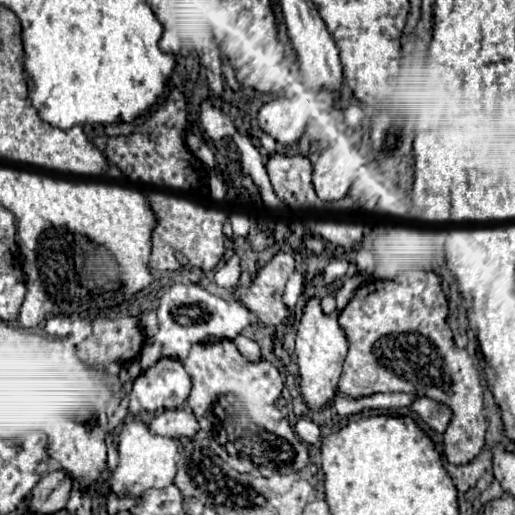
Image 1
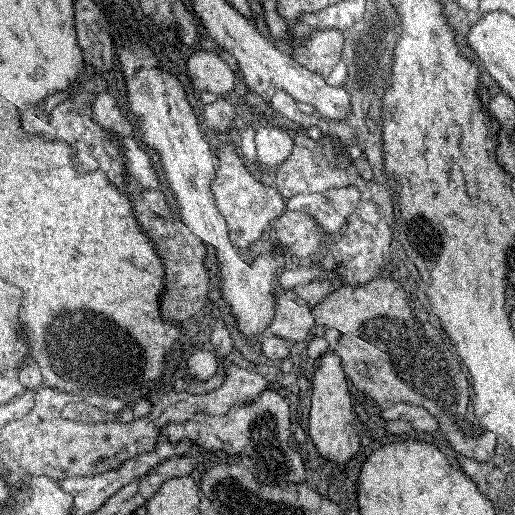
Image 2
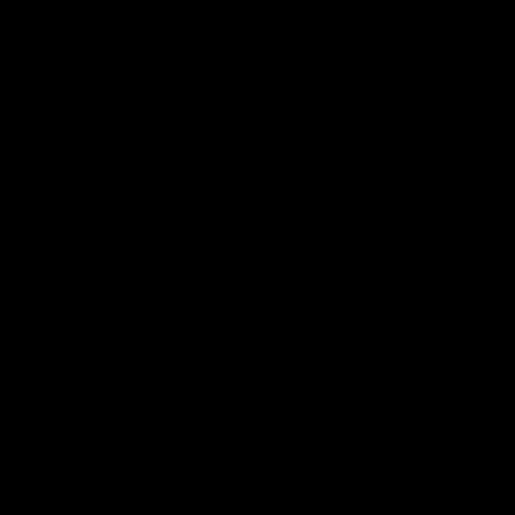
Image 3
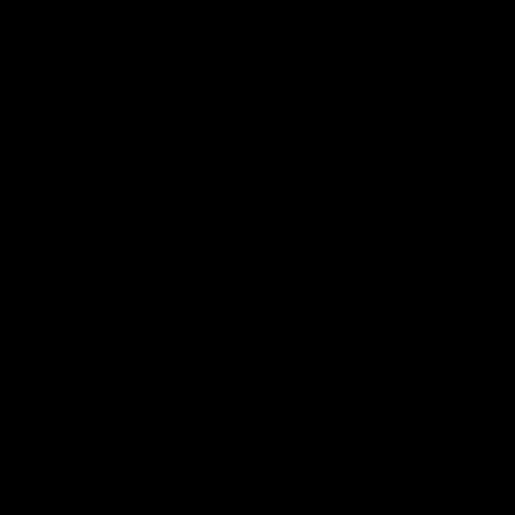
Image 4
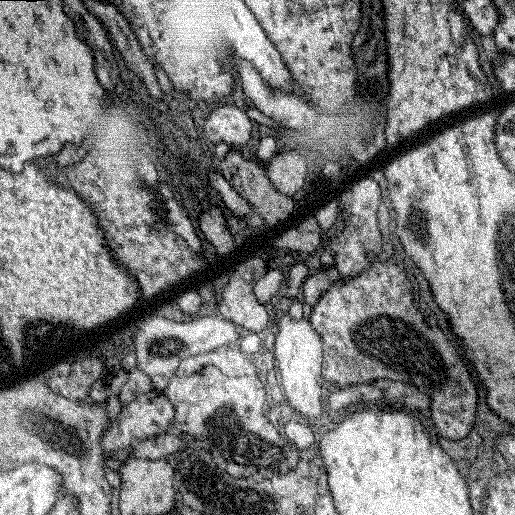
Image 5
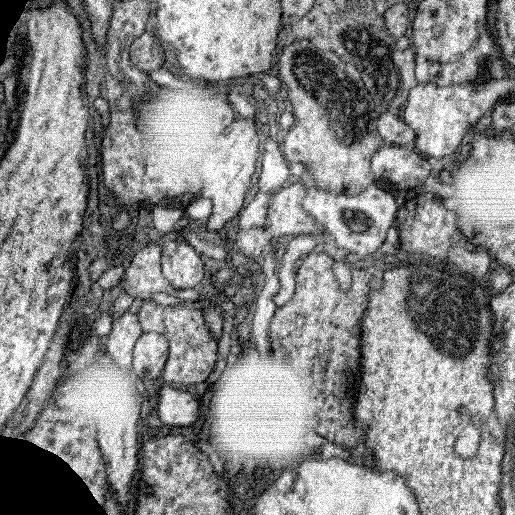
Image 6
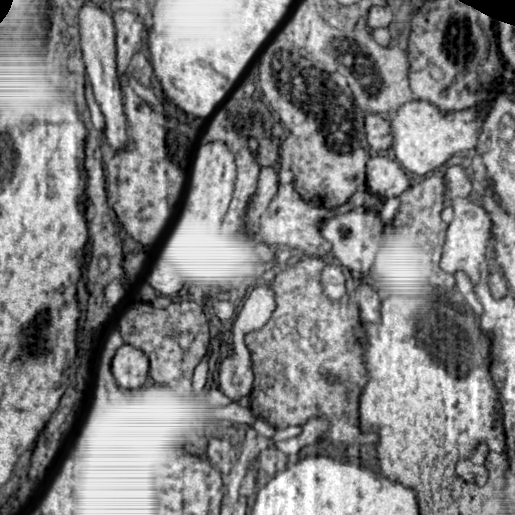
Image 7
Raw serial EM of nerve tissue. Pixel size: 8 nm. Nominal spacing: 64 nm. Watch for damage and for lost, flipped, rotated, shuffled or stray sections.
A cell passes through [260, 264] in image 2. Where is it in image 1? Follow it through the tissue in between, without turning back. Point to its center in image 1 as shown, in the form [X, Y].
[265, 299]

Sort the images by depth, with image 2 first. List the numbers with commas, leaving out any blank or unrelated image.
2, 5, 1, 6, 7

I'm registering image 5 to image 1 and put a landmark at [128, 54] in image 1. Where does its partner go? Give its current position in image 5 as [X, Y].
[68, 90]

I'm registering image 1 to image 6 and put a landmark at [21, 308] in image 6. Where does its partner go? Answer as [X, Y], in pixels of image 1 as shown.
[455, 145]

